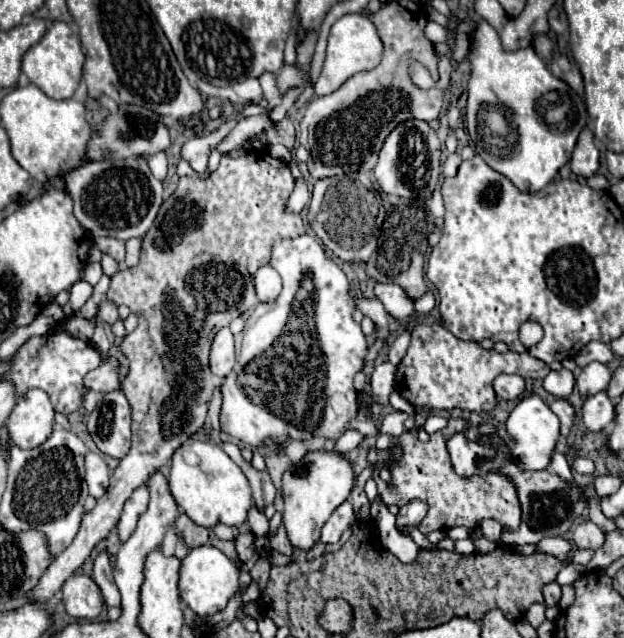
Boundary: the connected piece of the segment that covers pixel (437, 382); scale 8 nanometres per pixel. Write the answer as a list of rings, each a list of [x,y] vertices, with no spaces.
[[[421,323],[411,331],[411,345],[401,361],[401,371],[405,387],[409,389],[407,399],[415,409],[451,411],[453,407],[459,407],[480,413],[488,412],[496,405],[495,389],[491,381],[495,381],[497,375],[519,374],[525,379],[543,379],[551,369],[529,353],[497,353],[493,349],[483,349],[477,341],[457,339],[439,323]]]

